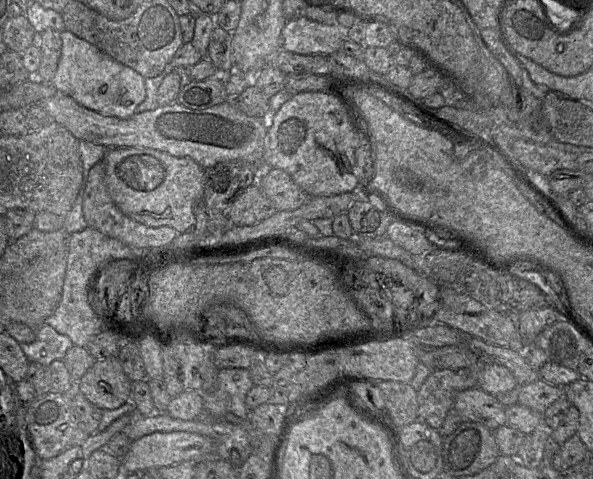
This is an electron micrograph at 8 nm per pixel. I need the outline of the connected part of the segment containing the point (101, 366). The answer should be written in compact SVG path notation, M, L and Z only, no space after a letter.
M110 357L96 360L80 378L79 391L100 408L113 410L129 401L132 385L118 357Z

